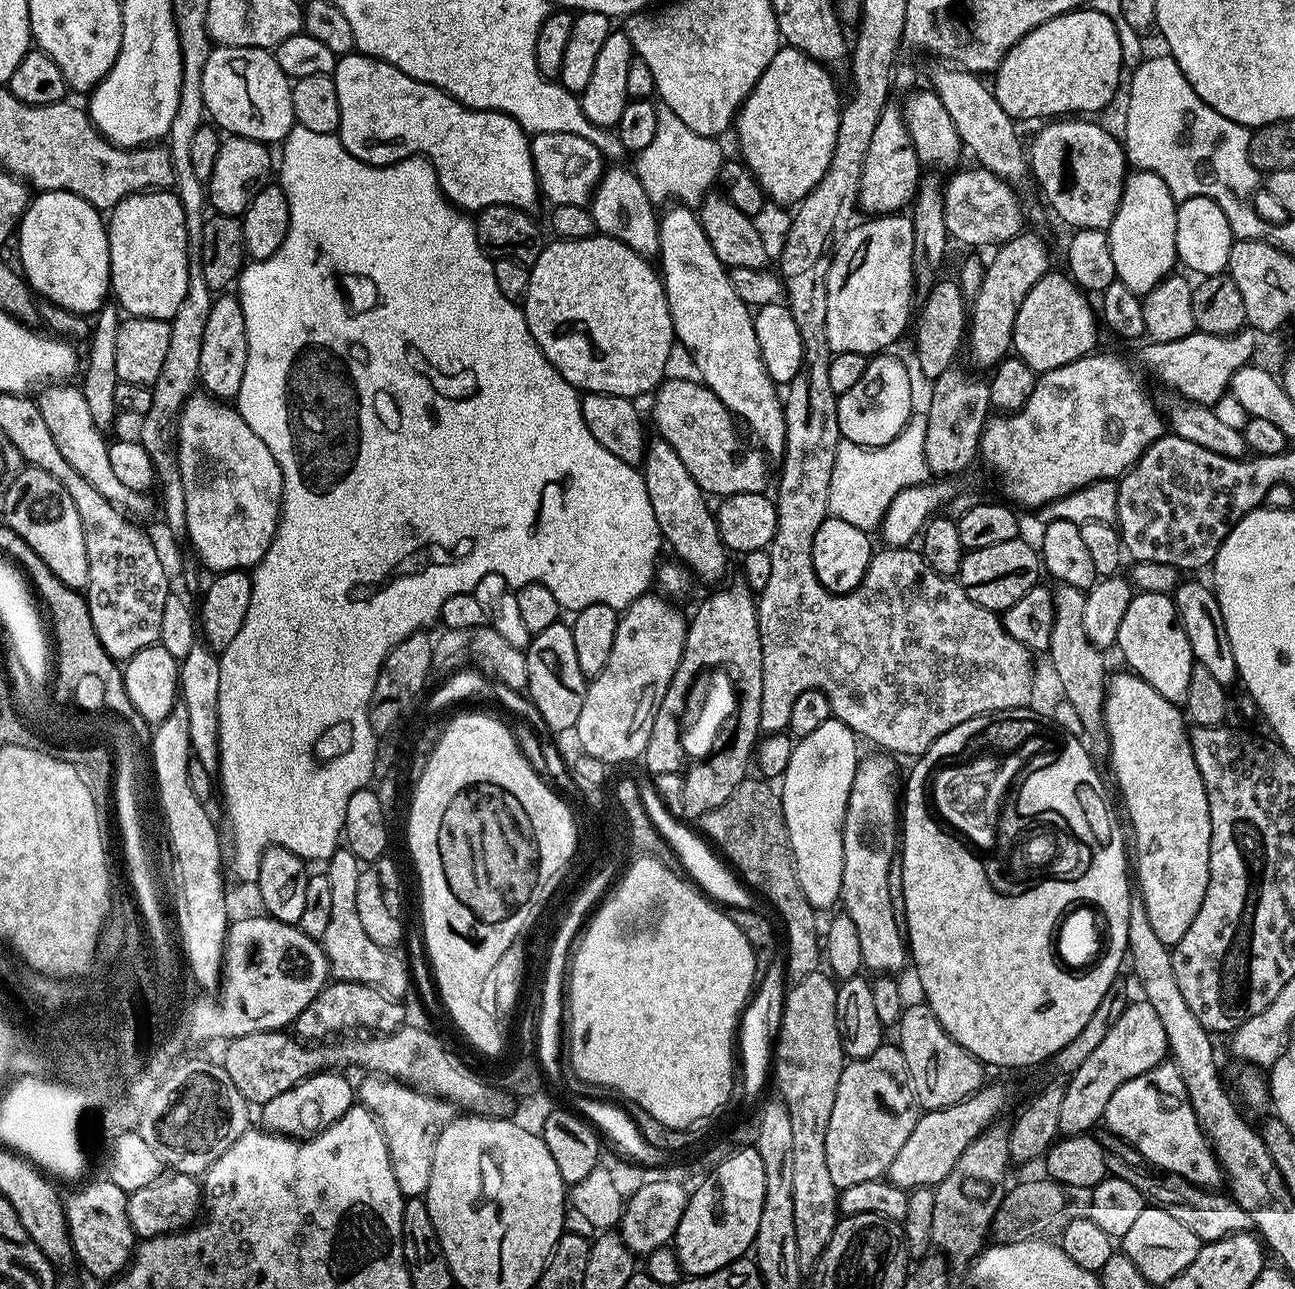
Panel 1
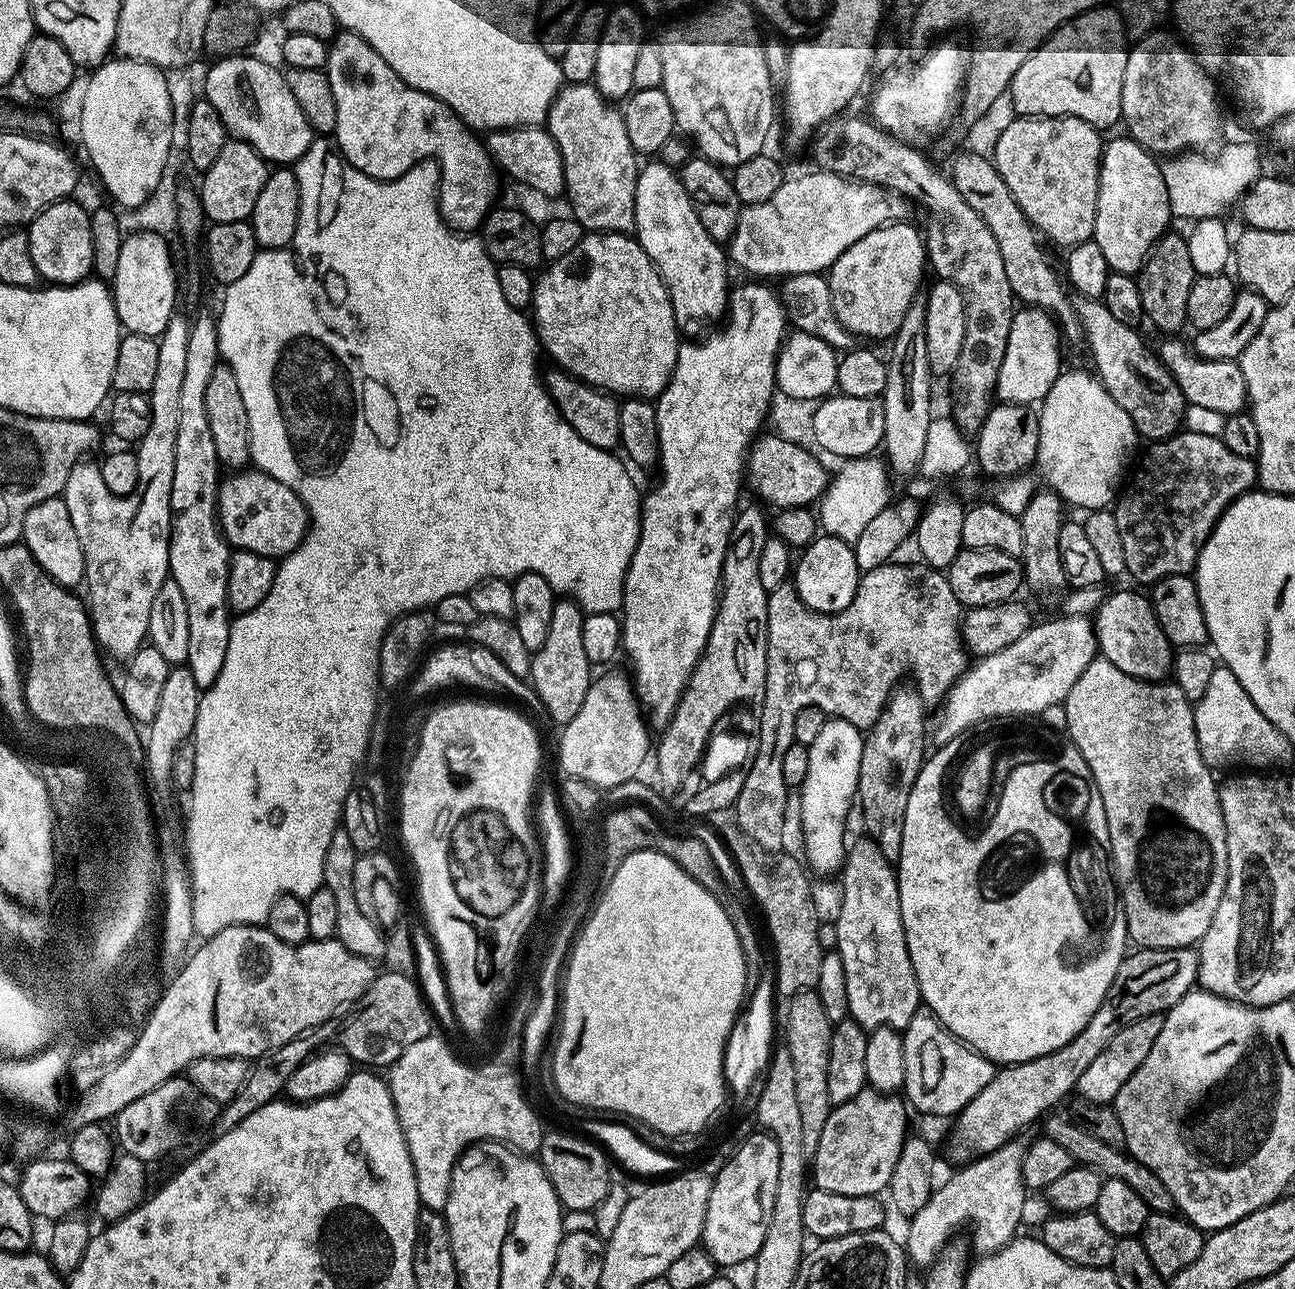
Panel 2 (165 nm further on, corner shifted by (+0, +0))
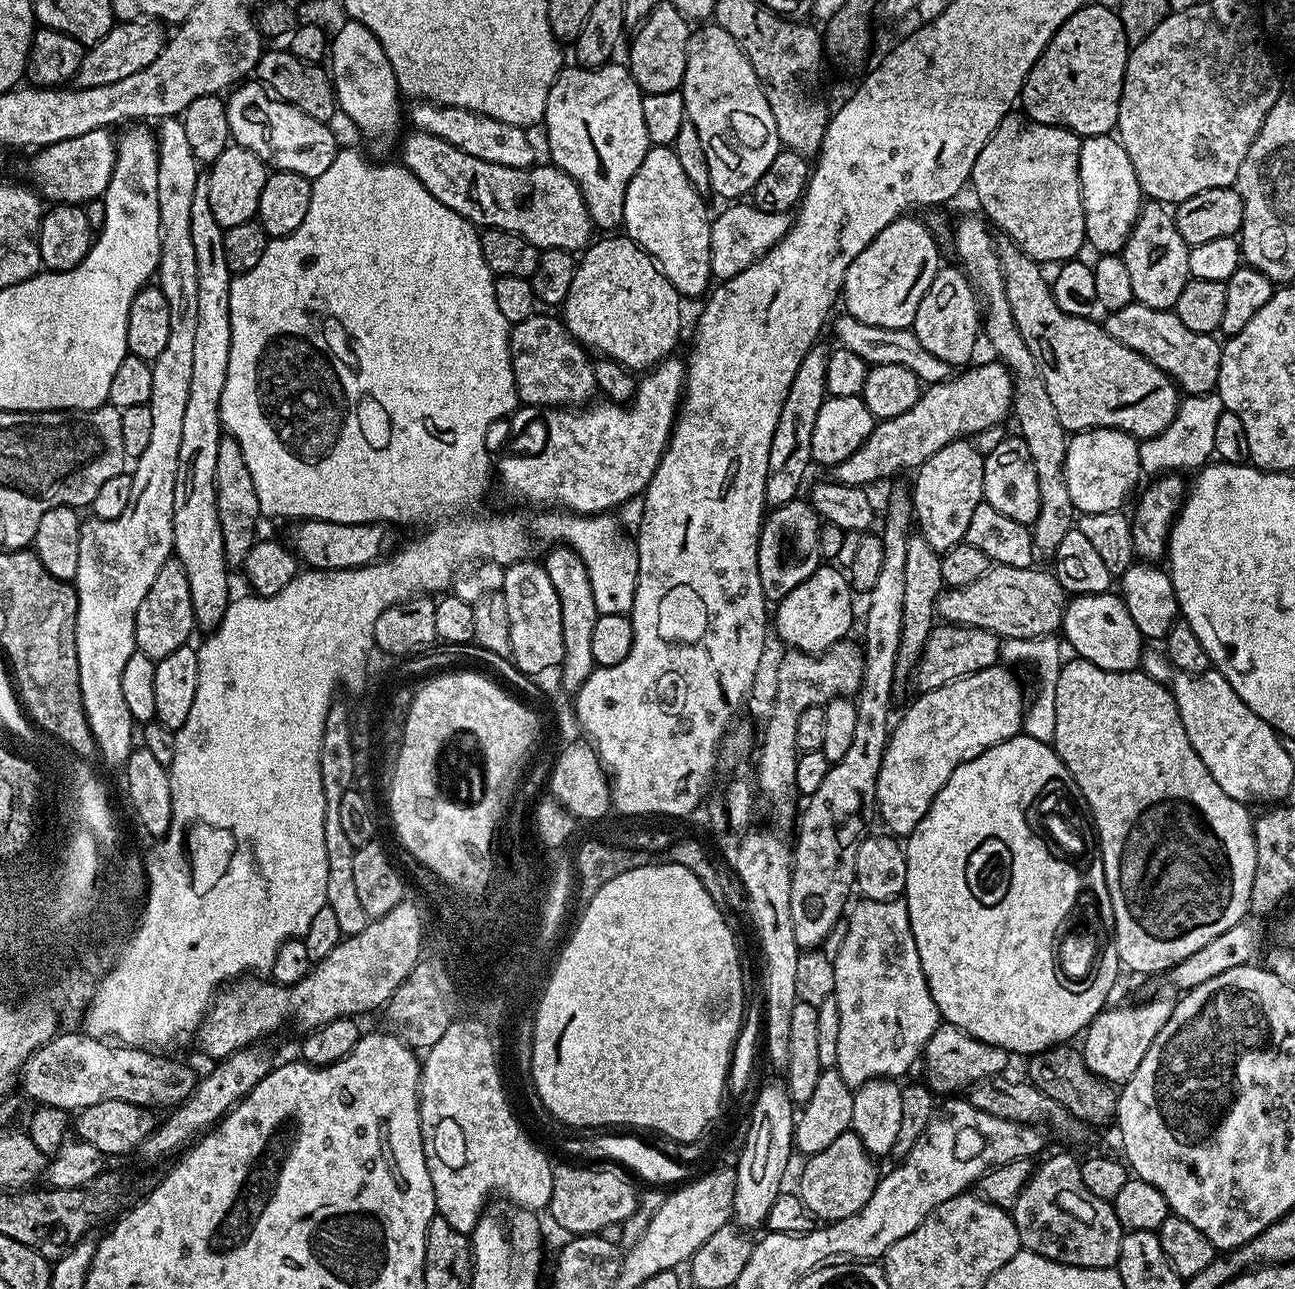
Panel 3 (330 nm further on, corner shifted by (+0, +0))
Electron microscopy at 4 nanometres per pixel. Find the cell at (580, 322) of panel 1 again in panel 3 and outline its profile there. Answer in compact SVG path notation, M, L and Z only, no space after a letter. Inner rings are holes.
M627 235L609 236L609 240L597 239L583 249L570 294L562 305L562 319L568 333L585 349L600 352L596 354L629 370L651 370L675 353L682 297L661 274L656 261Z

